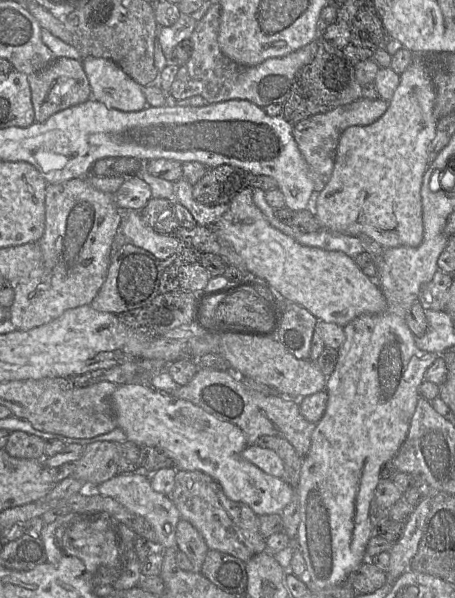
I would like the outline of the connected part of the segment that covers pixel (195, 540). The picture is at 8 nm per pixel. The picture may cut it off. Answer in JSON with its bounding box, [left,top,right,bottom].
[176,519,208,572]

